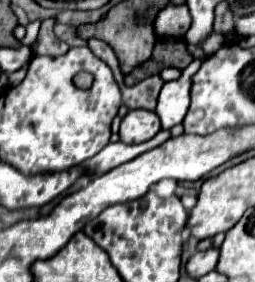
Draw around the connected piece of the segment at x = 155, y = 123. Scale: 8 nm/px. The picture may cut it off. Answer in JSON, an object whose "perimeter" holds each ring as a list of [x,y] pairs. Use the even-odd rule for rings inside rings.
{"perimeter":[[[130,110],[120,124],[120,140],[140,144],[160,132],[160,118],[152,110]]]}

